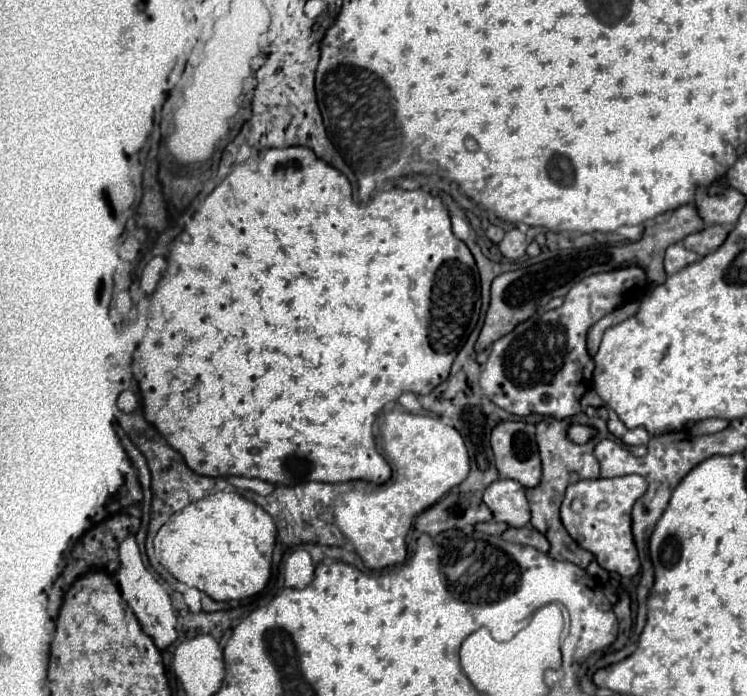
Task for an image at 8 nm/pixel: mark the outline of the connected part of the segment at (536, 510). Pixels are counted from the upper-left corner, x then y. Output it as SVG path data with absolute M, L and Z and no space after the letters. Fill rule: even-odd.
M581 413L581 415L573 417L573 419L563 419L563 421L557 421L557 419L549 419L547 417L541 423L537 423L537 445L539 445L541 463L543 463L543 479L541 479L541 483L535 489L529 489L527 491L527 499L529 499L529 505L531 505L531 525L537 531L541 531L549 539L549 543L551 543L551 549L549 549L547 555L553 557L553 559L565 559L565 561L577 563L583 569L591 563L593 555L589 551L583 551L577 543L573 543L573 539L569 539L569 533L565 531L565 527L561 527L559 507L561 507L561 499L565 495L565 489L571 483L577 483L581 479L597 479L599 477L599 463L593 457L593 447L595 447L595 441L599 437L609 437L609 431L605 427L605 421L599 419L599 417L587 419L585 413ZM571 423L589 425L589 427L597 429L599 433L591 441L587 441L583 445L577 445L577 443L573 443L567 437L567 429L571 427Z

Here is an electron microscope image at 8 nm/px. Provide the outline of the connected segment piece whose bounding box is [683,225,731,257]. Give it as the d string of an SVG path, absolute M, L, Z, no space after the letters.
M709 225L709 227L705 227L703 231L685 237L685 239L683 239L683 245L685 245L687 249L699 253L701 257L705 257L705 255L717 251L717 249L723 245L723 241L725 241L727 235L729 235L729 229L731 229L731 227Z

